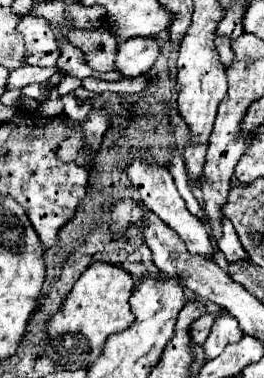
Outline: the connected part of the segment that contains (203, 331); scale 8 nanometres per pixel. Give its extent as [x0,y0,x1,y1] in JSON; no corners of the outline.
[190,310,226,344]

